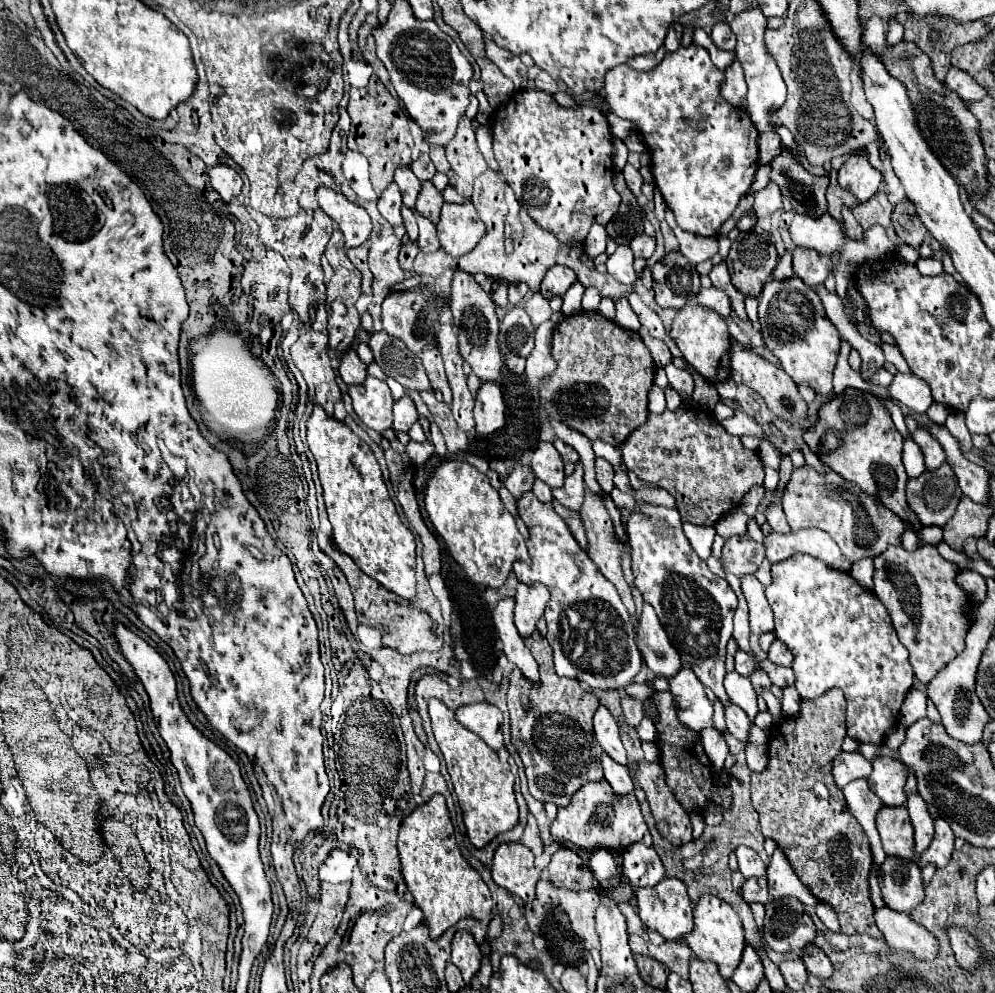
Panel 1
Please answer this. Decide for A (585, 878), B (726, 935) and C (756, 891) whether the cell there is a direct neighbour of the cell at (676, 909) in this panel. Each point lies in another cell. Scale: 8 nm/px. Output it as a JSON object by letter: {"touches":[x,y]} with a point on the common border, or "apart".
{"A":"apart","B":{"touches":[693,921]},"C":"apart"}

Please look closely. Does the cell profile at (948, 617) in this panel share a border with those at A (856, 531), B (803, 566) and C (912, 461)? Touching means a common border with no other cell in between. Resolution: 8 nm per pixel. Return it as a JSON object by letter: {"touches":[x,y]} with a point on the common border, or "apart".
{"A":{"touches":[885,549]},"B":{"touches":[896,631]},"C":"apart"}

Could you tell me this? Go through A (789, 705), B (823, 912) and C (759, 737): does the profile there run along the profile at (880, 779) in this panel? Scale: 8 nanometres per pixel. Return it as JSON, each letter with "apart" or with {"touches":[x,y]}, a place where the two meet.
{"A":"apart","B":"apart","C":"apart"}

